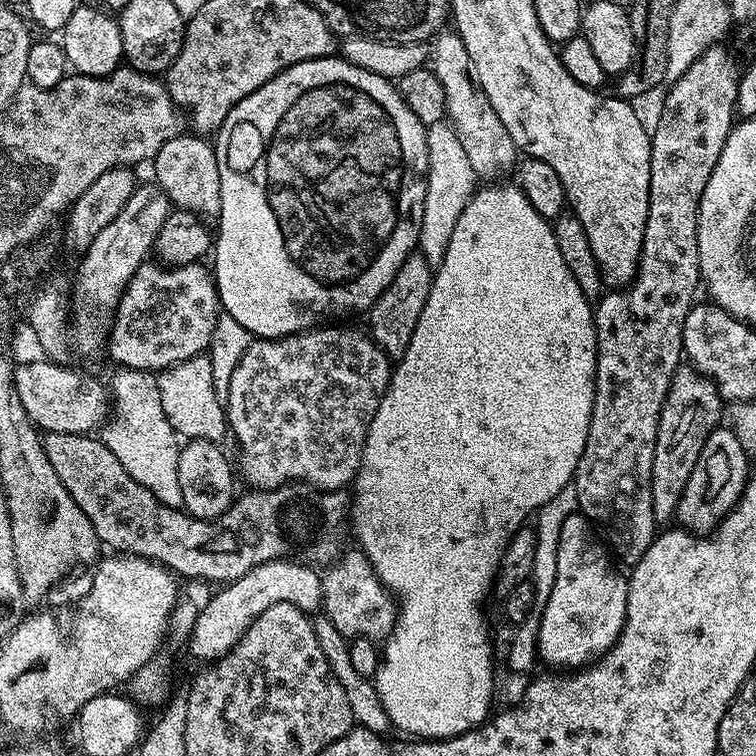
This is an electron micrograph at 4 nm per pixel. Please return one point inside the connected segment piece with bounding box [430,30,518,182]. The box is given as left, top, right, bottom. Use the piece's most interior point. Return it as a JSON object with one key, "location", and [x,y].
{"location":[488,144]}

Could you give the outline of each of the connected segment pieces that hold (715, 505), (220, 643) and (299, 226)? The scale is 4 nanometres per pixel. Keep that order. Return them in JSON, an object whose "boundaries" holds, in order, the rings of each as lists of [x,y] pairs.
{"boundaries":[[[[719,426],[713,429],[705,438],[701,454],[689,482],[682,490],[681,501],[676,508],[675,519],[689,532],[710,534],[716,525],[736,507],[740,495],[748,484],[750,469],[748,469],[749,453],[738,442],[735,431],[731,427]]],[[[295,558],[271,560],[262,566],[254,566],[242,578],[233,580],[216,590],[199,609],[191,635],[186,645],[192,656],[202,662],[222,659],[232,647],[247,633],[247,628],[264,610],[278,603],[289,603],[303,610],[319,609],[322,604],[320,594],[321,577],[315,567],[309,566]]],[[[336,54],[298,62],[270,78],[270,82],[258,86],[254,94],[239,100],[230,114],[226,114],[226,122],[222,122],[220,131],[214,136],[220,179],[220,229],[217,227],[214,232],[214,281],[223,311],[261,340],[277,340],[280,336],[292,336],[315,328],[327,321],[324,320],[327,316],[340,316],[343,312],[367,313],[386,286],[394,282],[394,274],[398,274],[402,262],[417,251],[420,243],[422,210],[428,185],[427,133],[427,127],[418,114],[406,106],[399,87],[393,81],[370,74],[370,70],[362,70]]]]}

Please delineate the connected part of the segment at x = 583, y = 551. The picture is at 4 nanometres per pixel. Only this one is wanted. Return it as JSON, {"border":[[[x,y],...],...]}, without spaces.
{"border":[[[579,510],[570,514],[562,524],[561,538],[558,539],[558,570],[554,578],[554,590],[550,592],[550,598],[544,607],[536,643],[539,659],[544,659],[552,670],[579,670],[605,656],[618,642],[628,617],[628,582],[625,573],[620,573],[612,565],[613,557],[605,541],[600,536],[601,541],[596,537],[595,530],[597,531],[593,521],[587,519]]]}

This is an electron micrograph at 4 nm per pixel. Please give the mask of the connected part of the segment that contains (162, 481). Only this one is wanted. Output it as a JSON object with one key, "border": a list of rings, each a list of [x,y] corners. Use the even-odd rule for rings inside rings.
{"border":[[[119,367],[116,372],[110,383],[113,414],[101,425],[98,439],[136,482],[158,498],[160,504],[180,508],[182,486],[178,486],[178,458],[182,446],[180,436],[163,412],[158,376],[133,368]]]}

